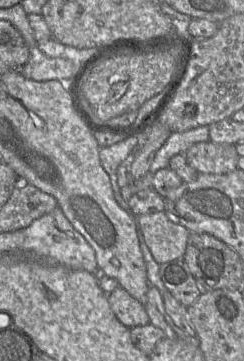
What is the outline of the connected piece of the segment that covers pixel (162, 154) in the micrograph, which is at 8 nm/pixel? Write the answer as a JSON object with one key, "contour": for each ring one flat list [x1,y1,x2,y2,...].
{"contour":[[200,126,187,131,173,132,162,147,157,151,150,166,149,173,167,168,170,159,180,153,185,153,192,145,209,141,208,126]]}

